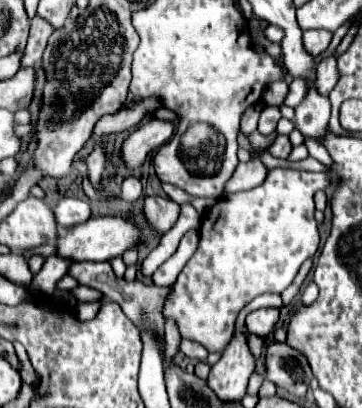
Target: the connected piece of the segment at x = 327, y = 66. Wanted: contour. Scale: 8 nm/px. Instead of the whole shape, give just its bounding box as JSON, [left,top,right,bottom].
[318,53,340,95]

